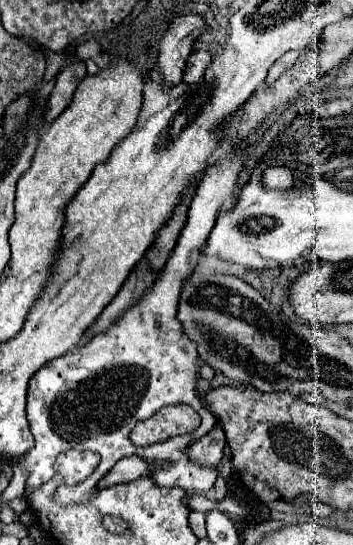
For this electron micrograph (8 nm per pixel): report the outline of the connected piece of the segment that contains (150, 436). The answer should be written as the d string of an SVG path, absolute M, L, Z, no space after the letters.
M187 404L165 406L151 418L137 422L131 432L135 446L149 446L155 442L165 442L167 438L193 432L199 426L199 414Z

